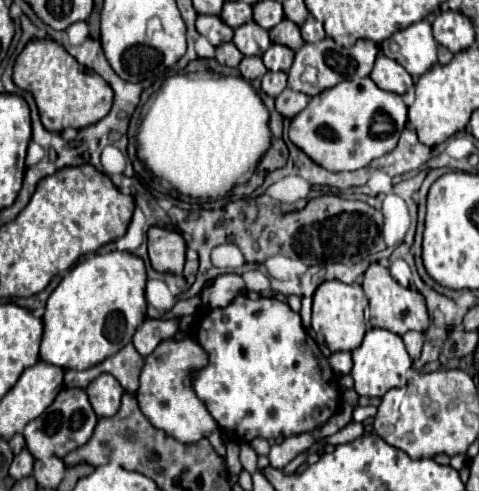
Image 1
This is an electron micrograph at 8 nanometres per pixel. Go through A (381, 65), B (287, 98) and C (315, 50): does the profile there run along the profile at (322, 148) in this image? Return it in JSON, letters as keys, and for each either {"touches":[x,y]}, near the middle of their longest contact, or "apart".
{"A":{"touches":[383,89]},"B":{"touches":[303,109]},"C":{"touches":[340,81]}}

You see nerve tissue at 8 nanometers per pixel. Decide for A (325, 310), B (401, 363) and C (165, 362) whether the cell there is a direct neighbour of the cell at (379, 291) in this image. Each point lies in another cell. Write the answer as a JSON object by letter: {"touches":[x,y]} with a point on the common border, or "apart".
{"A":{"touches":[364,295]},"B":{"touches":[386,329]},"C":"apart"}

